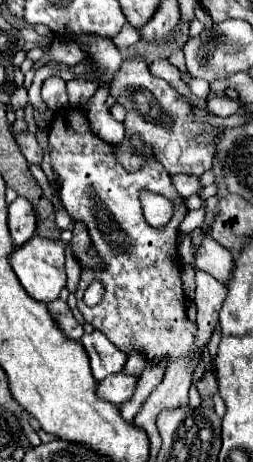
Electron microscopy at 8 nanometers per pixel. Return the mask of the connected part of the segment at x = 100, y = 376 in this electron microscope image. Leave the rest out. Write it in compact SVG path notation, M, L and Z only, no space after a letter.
M94 330L92 334L84 334L80 338L80 342L84 344L88 356L90 356L90 366L92 366L92 374L94 378L100 382L110 374L118 374L124 370L126 358L128 354L120 348L116 348L106 334L102 334L100 330Z

